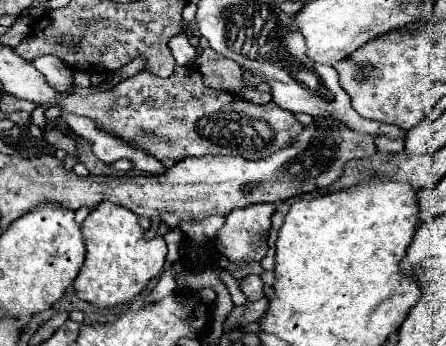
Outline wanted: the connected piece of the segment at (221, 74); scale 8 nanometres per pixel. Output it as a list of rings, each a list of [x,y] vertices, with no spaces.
[[[209,47],[197,55],[193,65],[203,75],[207,87],[229,93],[243,93],[243,89],[247,89],[241,85],[241,67],[235,61],[213,53]]]

